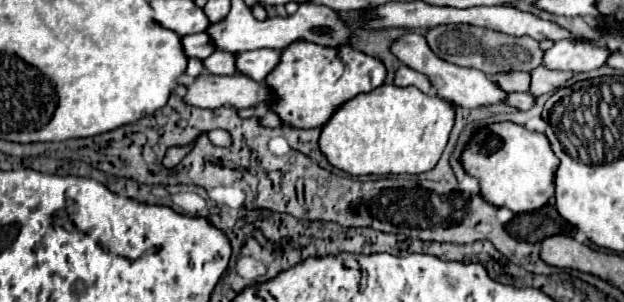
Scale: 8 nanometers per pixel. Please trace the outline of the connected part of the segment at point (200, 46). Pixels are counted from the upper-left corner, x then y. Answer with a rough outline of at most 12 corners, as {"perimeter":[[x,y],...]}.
{"perimeter":[[206,32],[184,36],[186,56],[208,58],[216,50]]}

